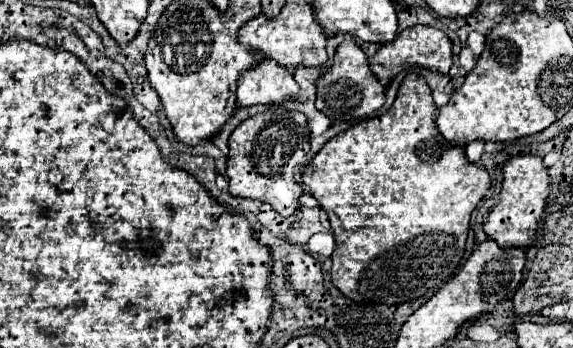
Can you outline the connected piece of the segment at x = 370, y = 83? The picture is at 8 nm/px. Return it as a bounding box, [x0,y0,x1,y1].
[316,41,386,123]

